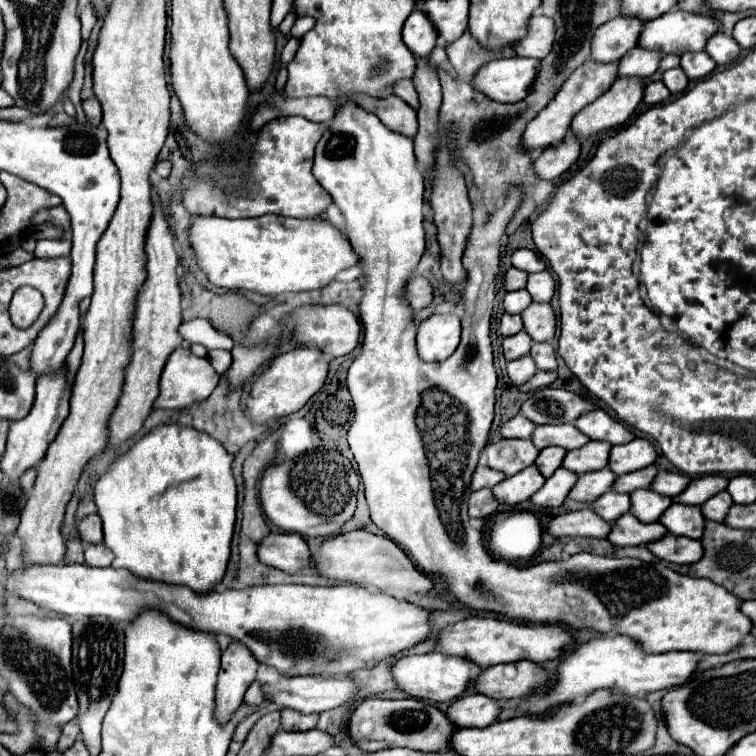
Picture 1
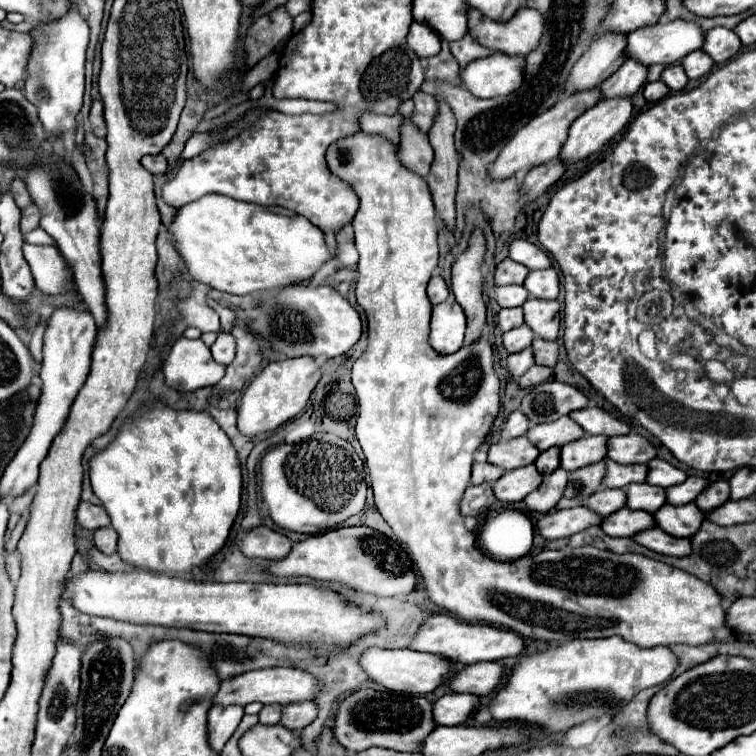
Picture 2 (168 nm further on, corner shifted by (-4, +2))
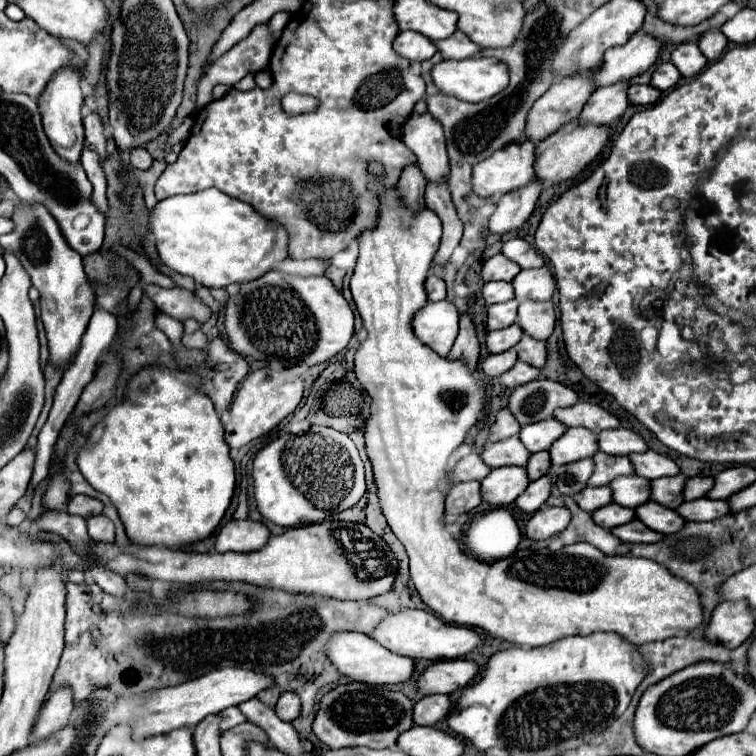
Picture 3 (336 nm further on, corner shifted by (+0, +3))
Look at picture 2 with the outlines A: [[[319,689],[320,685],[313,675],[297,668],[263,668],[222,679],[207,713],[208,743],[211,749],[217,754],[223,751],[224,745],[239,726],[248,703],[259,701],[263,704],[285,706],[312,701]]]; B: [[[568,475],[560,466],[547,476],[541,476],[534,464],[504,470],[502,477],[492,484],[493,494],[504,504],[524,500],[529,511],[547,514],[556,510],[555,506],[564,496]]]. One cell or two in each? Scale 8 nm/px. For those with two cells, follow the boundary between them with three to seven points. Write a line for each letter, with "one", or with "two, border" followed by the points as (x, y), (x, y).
A: two, border (212, 706), (239, 704), (243, 708)
B: two, border (544, 476), (542, 481), (523, 499)

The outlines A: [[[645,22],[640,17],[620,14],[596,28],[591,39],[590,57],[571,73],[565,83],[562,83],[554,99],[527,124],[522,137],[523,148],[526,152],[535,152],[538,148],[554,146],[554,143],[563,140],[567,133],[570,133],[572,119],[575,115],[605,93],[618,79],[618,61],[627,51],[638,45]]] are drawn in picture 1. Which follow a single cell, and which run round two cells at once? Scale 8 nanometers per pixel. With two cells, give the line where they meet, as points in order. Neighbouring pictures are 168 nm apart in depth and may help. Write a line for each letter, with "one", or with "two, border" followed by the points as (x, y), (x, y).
A: two, border (591, 57), (593, 61), (598, 62), (617, 62)

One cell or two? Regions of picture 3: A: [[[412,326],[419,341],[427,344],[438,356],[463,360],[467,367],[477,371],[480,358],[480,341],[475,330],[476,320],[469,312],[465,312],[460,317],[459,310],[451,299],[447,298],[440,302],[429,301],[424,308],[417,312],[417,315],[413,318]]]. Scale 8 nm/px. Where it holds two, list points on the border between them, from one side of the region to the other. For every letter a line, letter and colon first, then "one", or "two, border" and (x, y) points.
A: two, border (460, 317), (458, 331), (447, 354), (448, 356)

